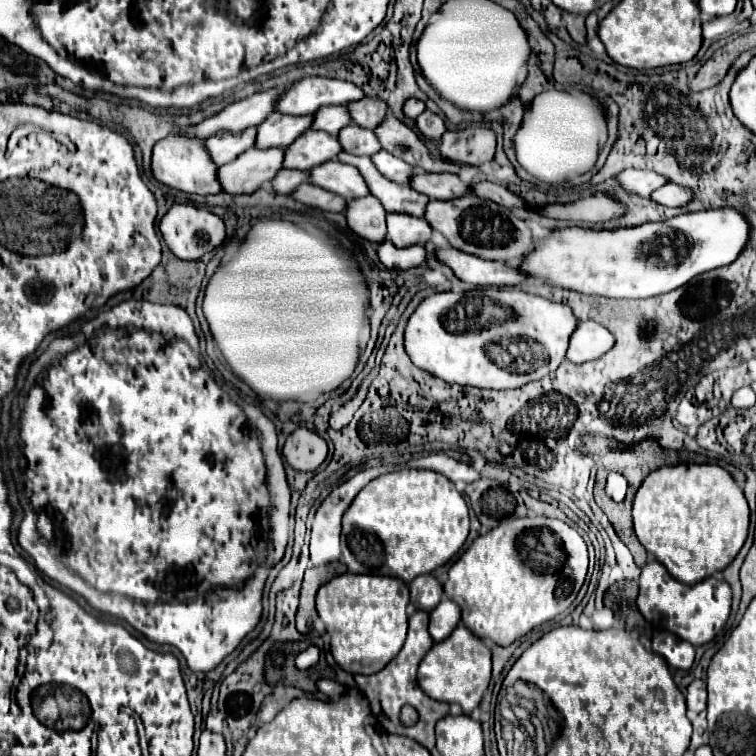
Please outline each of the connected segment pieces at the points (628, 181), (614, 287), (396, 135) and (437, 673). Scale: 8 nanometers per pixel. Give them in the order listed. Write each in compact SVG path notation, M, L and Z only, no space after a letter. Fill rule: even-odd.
M625 169L617 175L621 187L625 187L631 193L649 197L655 189L663 187L669 183L669 179L661 173L655 171L645 171L645 169Z
M735 207L689 211L631 229L593 231L569 227L537 243L523 271L547 285L613 299L647 299L685 285L695 275L731 265L747 247L751 225Z
M393 115L385 117L385 121L379 125L379 129L375 129L375 135L385 151L393 153L395 157L401 157L409 165L421 167L431 173L459 173L459 169L461 169L453 161L435 159L429 153L429 149L425 147L423 139Z
M459 625L449 639L435 643L429 653L423 657L417 673L417 681L421 689L429 693L429 697L445 703L459 703L463 713L469 715L481 701L491 679L491 651L489 647L465 625Z

